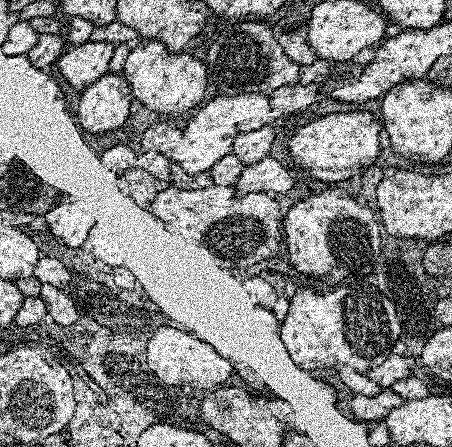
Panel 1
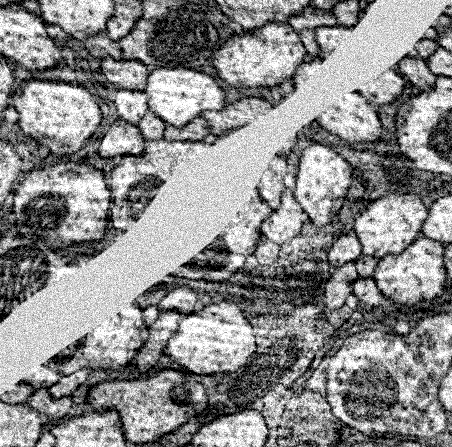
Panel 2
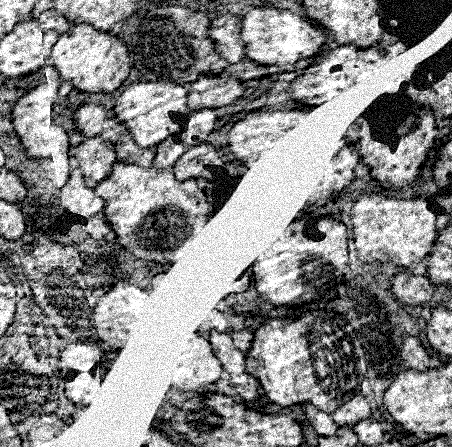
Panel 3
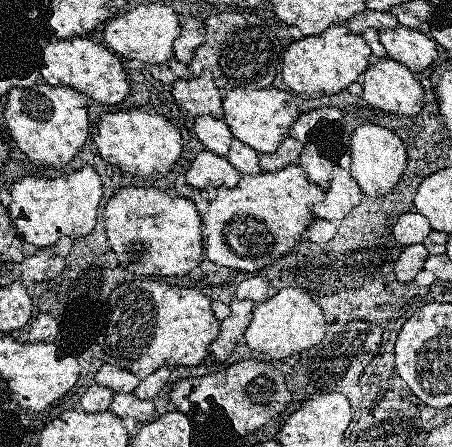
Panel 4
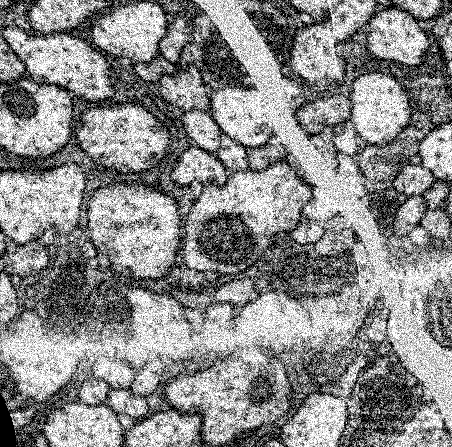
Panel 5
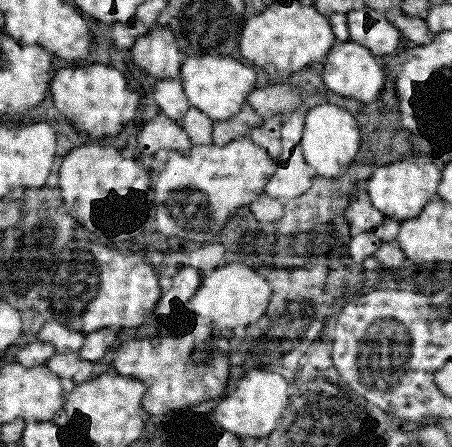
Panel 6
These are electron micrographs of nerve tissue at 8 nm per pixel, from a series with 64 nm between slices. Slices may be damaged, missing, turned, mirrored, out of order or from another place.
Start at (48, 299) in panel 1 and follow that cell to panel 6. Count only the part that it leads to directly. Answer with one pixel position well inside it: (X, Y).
(362, 247)

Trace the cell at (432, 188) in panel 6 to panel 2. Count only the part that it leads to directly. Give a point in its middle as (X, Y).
(390, 225)

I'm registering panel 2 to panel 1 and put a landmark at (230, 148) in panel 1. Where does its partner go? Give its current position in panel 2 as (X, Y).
(150, 109)

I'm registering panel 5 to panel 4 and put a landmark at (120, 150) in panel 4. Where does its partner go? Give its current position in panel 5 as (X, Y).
(107, 151)

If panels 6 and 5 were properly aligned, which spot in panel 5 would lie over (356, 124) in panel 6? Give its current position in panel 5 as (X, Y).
(401, 85)

